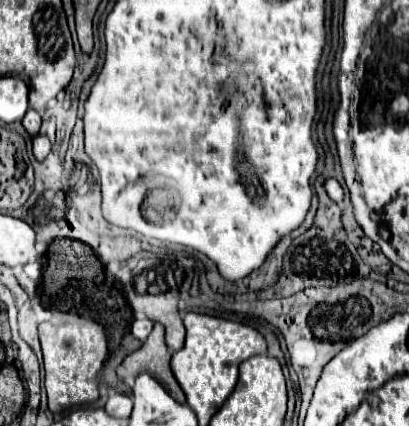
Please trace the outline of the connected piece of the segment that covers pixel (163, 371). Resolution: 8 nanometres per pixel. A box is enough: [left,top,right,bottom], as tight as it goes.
[117,324,185,404]

